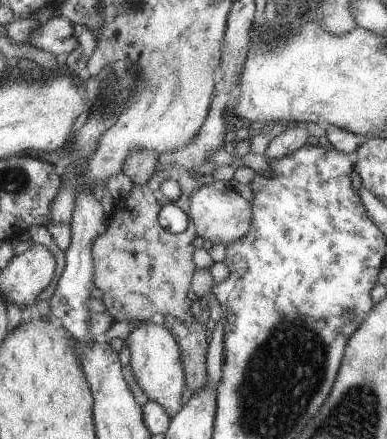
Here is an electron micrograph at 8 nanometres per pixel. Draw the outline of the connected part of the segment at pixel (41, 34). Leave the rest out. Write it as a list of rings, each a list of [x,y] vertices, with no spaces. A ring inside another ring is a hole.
[[[62,16],[49,18],[46,24],[41,25],[30,36],[30,44],[56,56],[62,56],[62,62],[78,43],[75,26]]]

